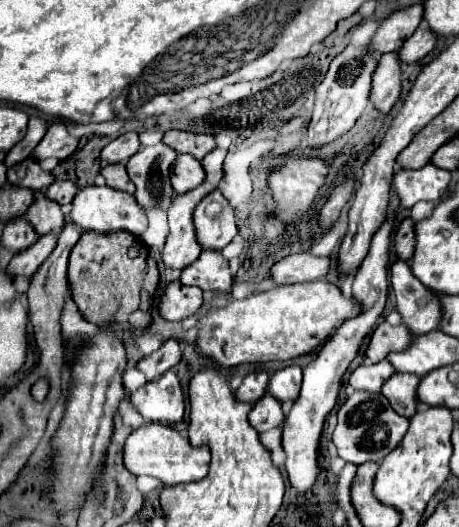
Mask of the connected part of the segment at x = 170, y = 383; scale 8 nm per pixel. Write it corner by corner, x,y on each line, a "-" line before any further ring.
168,370
160,378
134,390
130,394
130,402
146,420
162,424
180,422
186,410
184,392
174,370

